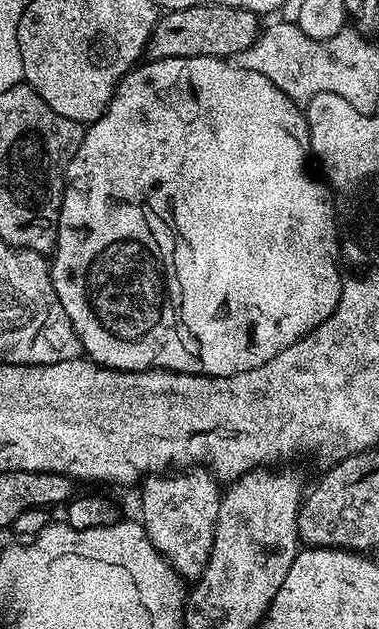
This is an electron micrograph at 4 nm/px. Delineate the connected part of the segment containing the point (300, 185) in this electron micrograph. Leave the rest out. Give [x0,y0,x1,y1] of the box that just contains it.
[50,56,340,378]

